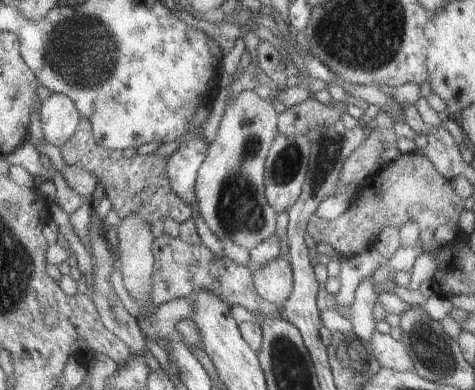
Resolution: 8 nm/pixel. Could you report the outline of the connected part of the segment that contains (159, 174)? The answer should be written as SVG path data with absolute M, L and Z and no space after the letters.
M87 117L80 122L75 136L61 149L63 160L90 172L98 183L103 185L106 198L111 202L113 210L120 221L135 215L146 220L150 225L168 218L182 224L192 218L191 205L176 195L167 176L167 165L170 156L158 154L132 155L124 158L120 150L104 149L94 139L92 124Z

